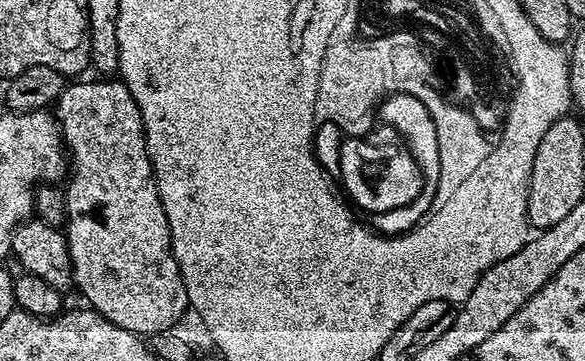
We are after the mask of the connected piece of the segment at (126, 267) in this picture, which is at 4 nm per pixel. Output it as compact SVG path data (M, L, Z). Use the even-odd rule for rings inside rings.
M95 78L91 83L67 82L52 107L69 159L70 172L64 183L64 234L74 270L74 287L112 325L143 337L160 335L173 328L170 326L188 311L190 301L170 248L168 211L158 196L155 171L150 168L150 156L146 154L146 131L132 93L117 78Z

